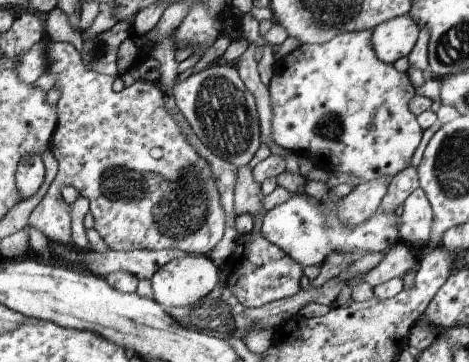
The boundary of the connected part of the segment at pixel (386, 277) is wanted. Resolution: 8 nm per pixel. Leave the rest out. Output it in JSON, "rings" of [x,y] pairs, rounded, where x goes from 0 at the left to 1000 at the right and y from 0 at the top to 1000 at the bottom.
{"rings":[[[855,666],[821,696],[819,715],[774,765],[772,779],[793,793],[823,782],[836,768],[861,771],[868,754],[887,754],[891,718],[874,696],[874,677]]]}

